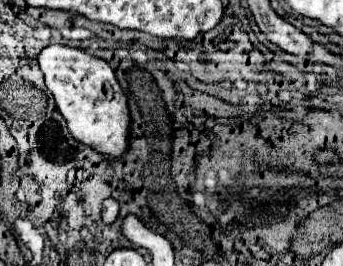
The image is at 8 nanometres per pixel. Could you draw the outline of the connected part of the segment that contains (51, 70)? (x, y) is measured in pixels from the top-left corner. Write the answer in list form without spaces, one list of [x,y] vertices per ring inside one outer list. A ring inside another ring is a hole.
[[[62,44],[46,46],[38,55],[38,64],[46,76],[46,86],[52,92],[60,114],[68,122],[70,134],[106,158],[124,156],[128,150],[130,110],[128,98],[110,64],[88,52]]]

